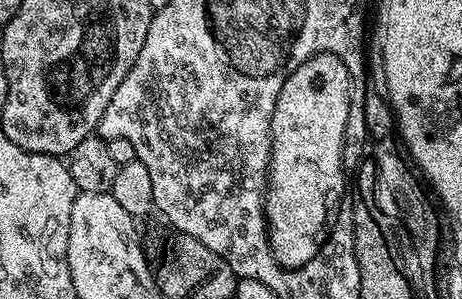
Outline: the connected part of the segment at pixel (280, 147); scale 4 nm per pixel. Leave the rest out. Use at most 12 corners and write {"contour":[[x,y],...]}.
{"contour":[[343,65],[299,67],[271,120],[275,262],[322,250],[347,189]]}

